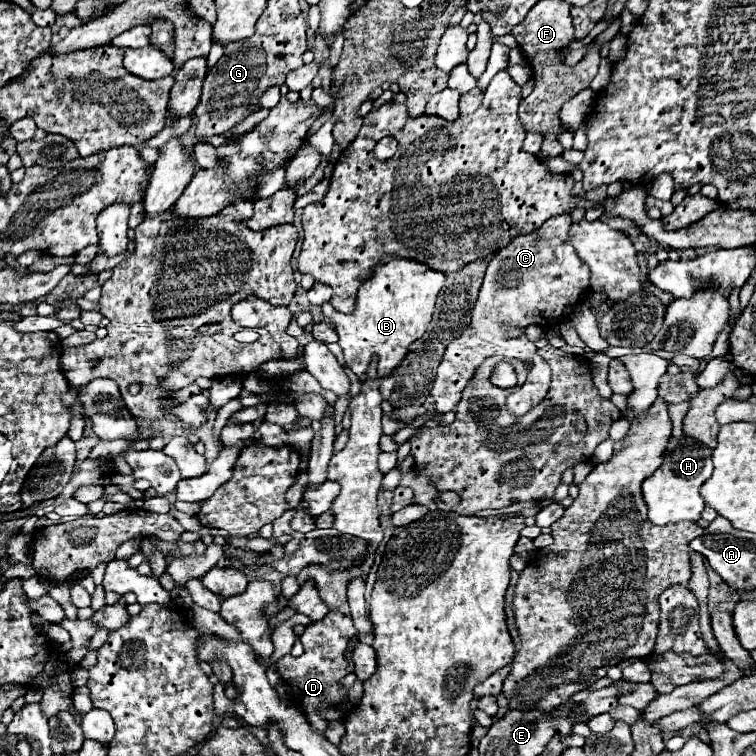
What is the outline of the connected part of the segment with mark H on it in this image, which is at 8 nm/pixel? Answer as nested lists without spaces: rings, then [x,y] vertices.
[[[687,436],[679,440],[671,438],[663,464],[643,482],[643,500],[649,508],[649,520],[655,524],[699,520],[705,508],[699,488],[711,476],[711,472],[713,472],[713,462],[711,462],[711,450],[707,446]]]

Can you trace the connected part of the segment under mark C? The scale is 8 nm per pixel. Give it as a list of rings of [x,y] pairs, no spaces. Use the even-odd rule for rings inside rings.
[[[571,214],[553,216],[539,230],[513,238],[493,256],[471,314],[471,322],[459,338],[447,344],[439,364],[431,388],[431,396],[437,400],[439,412],[451,412],[455,408],[465,384],[471,380],[479,364],[489,356],[511,356],[532,365],[527,382],[507,398],[507,410],[511,414],[525,414],[545,398],[551,382],[551,370],[547,362],[541,360],[535,344],[527,340],[525,328],[529,324],[537,324],[541,328],[553,328],[561,324],[571,316],[573,308],[589,290],[589,266],[575,254],[567,234],[569,226]],[[511,328],[521,328],[521,334],[509,336],[507,332]]]

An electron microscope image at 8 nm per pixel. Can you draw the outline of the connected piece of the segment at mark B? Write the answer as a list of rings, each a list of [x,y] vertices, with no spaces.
[[[395,258],[383,266],[377,266],[373,270],[373,276],[363,282],[353,314],[341,314],[331,308],[329,302],[321,306],[325,320],[331,322],[339,334],[337,342],[343,348],[345,364],[355,372],[361,382],[365,380],[365,372],[373,356],[379,358],[379,376],[389,376],[407,356],[409,346],[427,332],[437,294],[443,288],[443,280],[443,272],[431,270],[415,260]]]

